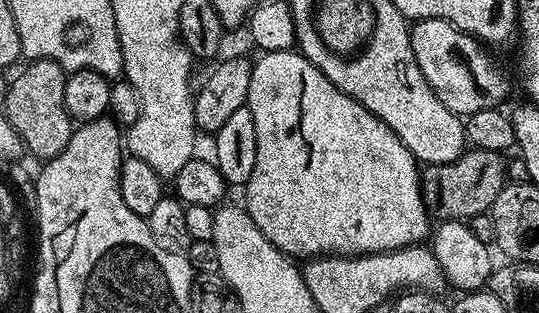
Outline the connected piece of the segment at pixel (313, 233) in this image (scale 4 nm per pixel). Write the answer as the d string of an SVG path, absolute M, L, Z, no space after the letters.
M283 50L267 52L259 57L259 60L255 59L252 64L252 82L248 86L246 99L252 122L256 122L256 166L252 166L252 178L248 178L244 185L244 207L252 222L256 222L260 234L264 234L264 238L268 238L270 244L274 244L291 258L325 257L327 254L333 254L335 257L361 256L363 253L390 252L425 241L432 228L432 217L422 201L419 161L414 159L408 146L404 146L404 142L400 142L398 135L384 122L380 122L364 106L360 106L360 102L356 102L332 82L328 82L328 78L324 78L324 74L320 74L320 70L316 70L316 66L312 66L312 62L308 62L308 58L301 52Z

